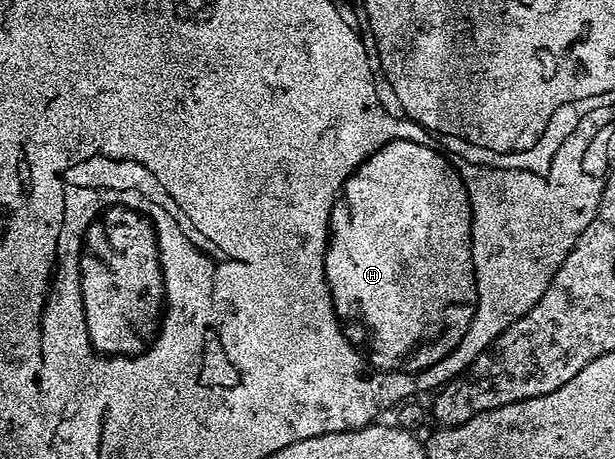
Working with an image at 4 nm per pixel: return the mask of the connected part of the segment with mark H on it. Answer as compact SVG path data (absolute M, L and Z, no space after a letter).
M383 142L371 152L351 174L351 182L345 186L331 209L331 224L327 255L323 257L323 267L327 277L327 287L335 305L344 334L352 346L364 355L377 370L403 370L407 374L416 374L419 370L445 360L465 336L469 324L475 315L477 304L477 280L475 279L475 248L473 245L473 203L467 193L470 191L469 176L456 163L452 153L442 152L431 147L431 142Z

